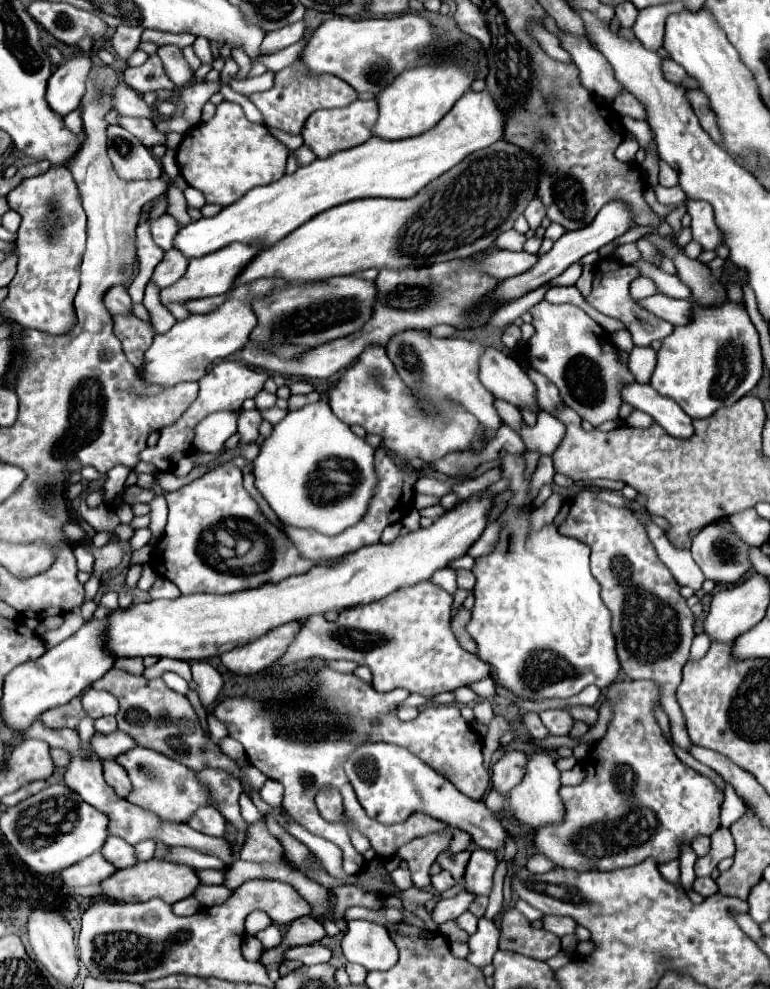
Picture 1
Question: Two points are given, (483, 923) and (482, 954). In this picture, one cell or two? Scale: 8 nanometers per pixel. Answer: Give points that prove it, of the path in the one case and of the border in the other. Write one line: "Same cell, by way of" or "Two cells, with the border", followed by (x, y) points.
Same cell, by way of (483, 935)

